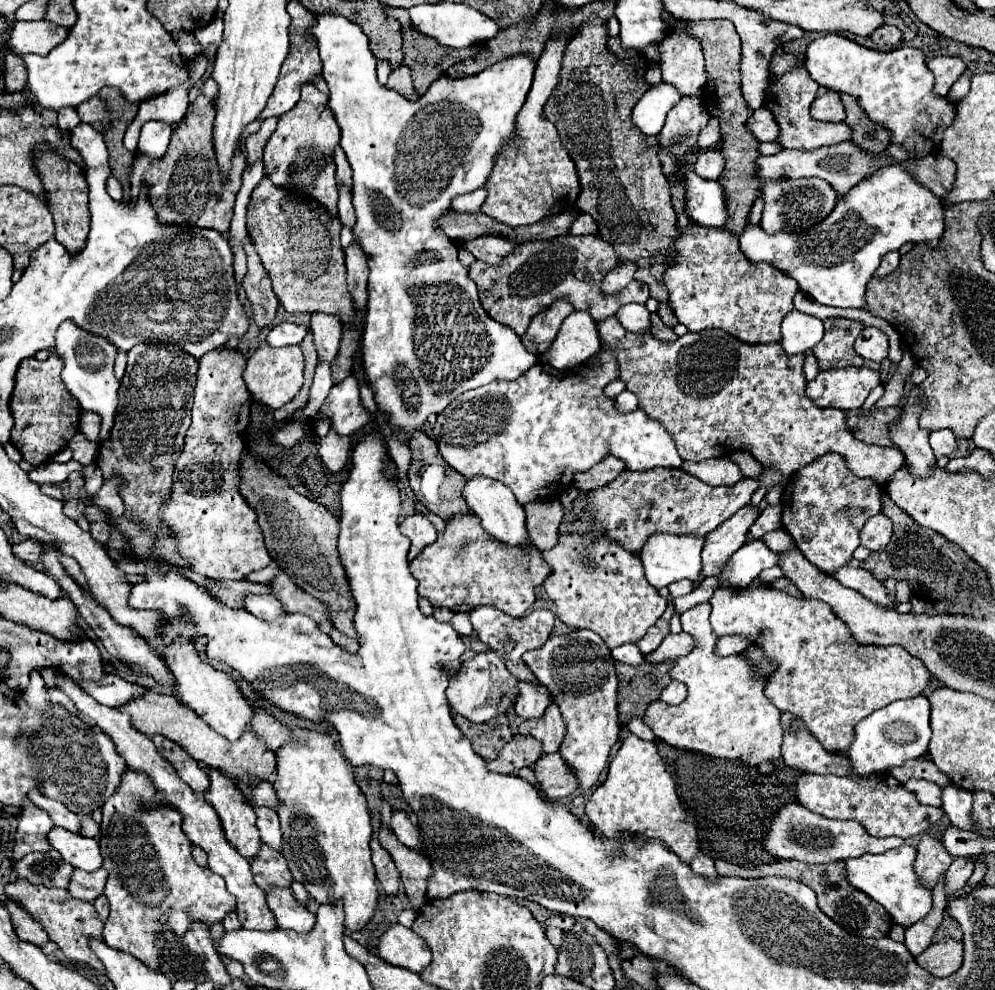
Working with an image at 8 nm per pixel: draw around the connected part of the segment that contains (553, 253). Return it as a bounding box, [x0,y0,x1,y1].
[468,234,650,336]

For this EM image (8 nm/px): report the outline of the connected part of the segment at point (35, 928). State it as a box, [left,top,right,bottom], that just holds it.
[4,900,48,946]

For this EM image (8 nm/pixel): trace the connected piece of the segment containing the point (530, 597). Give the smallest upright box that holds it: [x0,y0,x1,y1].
[410,516,550,618]

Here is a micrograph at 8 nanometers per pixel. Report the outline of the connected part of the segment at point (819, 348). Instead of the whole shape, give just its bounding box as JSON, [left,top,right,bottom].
[812,318,880,370]

